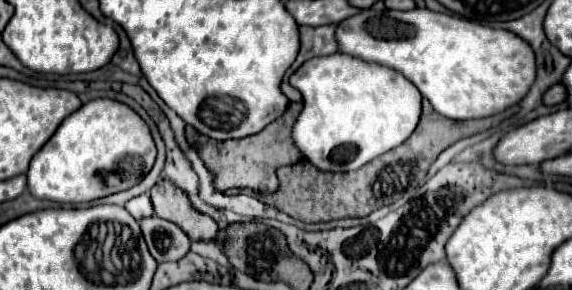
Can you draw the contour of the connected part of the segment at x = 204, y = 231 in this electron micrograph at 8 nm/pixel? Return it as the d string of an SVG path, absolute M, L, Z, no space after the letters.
M159 180L151 188L151 202L159 218L179 224L191 240L213 240L217 236L217 222L193 208L187 194L171 180Z

